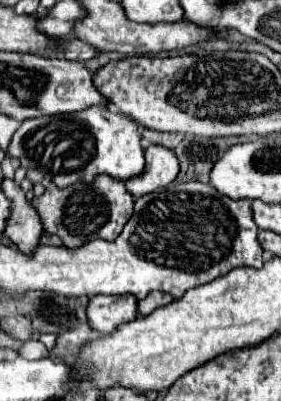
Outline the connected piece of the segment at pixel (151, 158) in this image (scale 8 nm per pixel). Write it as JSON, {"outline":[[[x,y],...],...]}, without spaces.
{"outline":[[[150,145],[146,149],[146,167],[144,171],[126,181],[126,189],[134,195],[146,195],[152,193],[158,187],[166,187],[170,185],[180,173],[180,165],[178,165],[178,157],[174,155],[172,149],[166,149],[162,145]]]}

